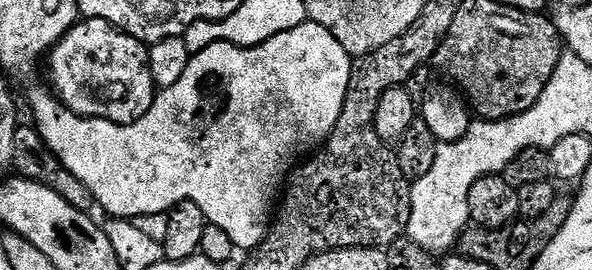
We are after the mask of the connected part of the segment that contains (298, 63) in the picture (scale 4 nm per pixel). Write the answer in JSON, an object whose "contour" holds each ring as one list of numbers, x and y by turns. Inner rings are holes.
{"contour":[[306,20,298,28,282,32,257,46,235,46,229,42,215,42,202,52,191,55,182,77,174,84,163,87,152,101,150,112,146,112,146,116,142,116,129,126,119,126,116,122,101,118,84,118,64,105,55,93,47,89,30,95,28,106,32,109,31,121,44,143,50,148,50,152,54,152,54,156,58,156,58,160,62,160,62,164,66,164,66,168,70,168,70,172,74,172,74,176,78,176,78,180,82,180,82,184,90,188,93,203,97,207,101,206,106,213,113,214,116,218,131,220,147,214,167,212,179,202,193,202,198,204,198,208,202,208,204,217,211,225,222,228,222,232,230,236,237,251,252,252,269,237,270,227,274,222,274,203,281,197,294,167,305,156,319,150,334,132,334,124,338,124,338,116,342,116,342,104,350,88,353,61,353,55,348,54,346,48,342,48,342,44,338,44,338,40,334,40,334,36,326,32,326,28,322,28,317,22]]}

